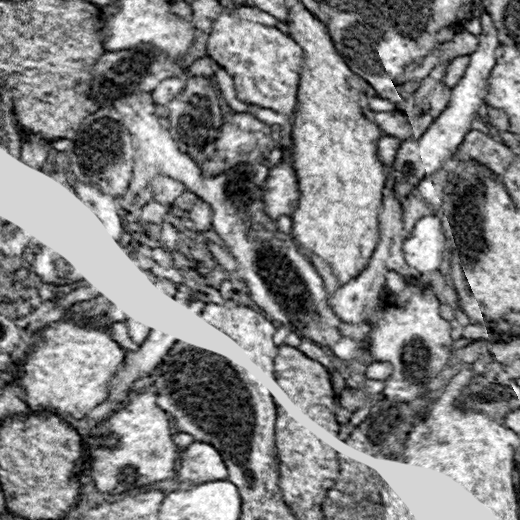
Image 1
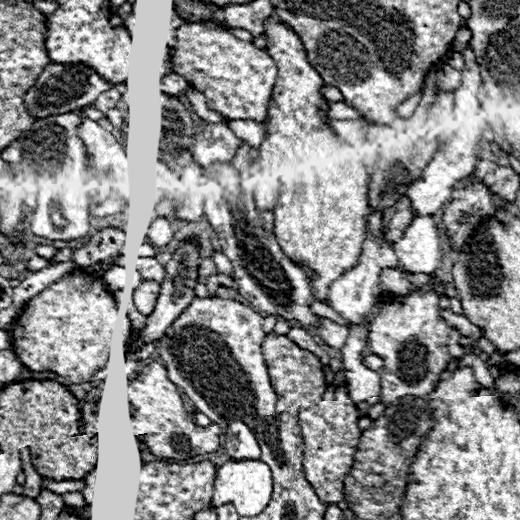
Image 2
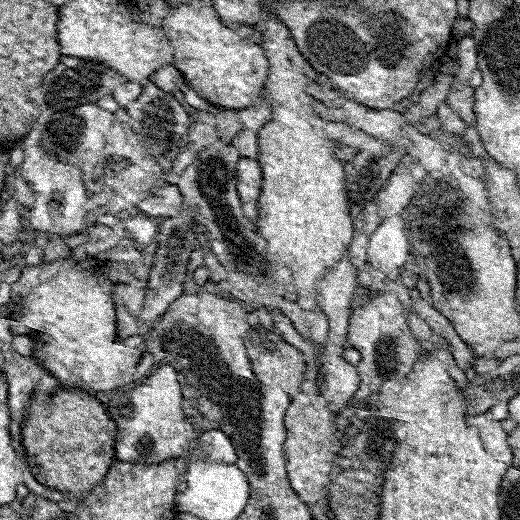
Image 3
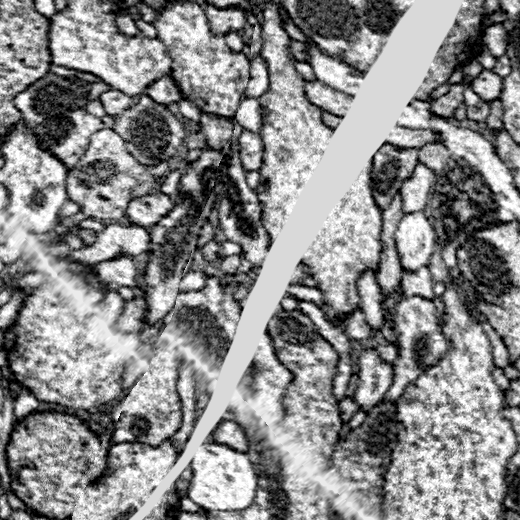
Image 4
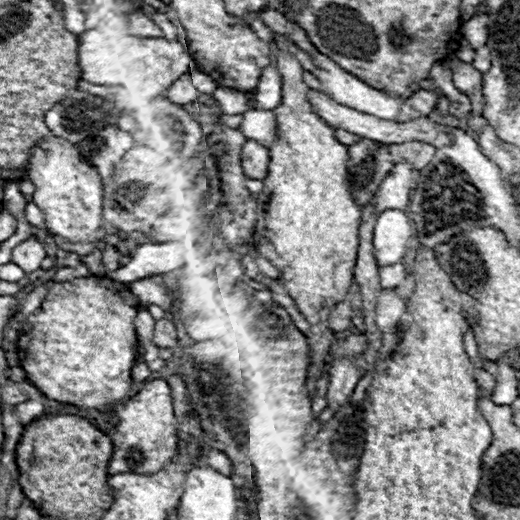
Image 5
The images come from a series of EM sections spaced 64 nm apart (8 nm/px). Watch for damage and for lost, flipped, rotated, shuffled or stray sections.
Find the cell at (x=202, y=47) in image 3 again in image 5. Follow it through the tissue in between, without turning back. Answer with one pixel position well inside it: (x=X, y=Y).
(x=233, y=54)

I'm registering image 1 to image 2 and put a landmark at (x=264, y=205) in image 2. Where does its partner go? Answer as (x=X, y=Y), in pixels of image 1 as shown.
(x=279, y=209)

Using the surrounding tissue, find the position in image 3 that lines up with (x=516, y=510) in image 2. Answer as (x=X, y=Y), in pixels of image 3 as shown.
(x=485, y=516)

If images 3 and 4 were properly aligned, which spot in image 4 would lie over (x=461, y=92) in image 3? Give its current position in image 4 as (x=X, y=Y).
(x=489, y=81)

